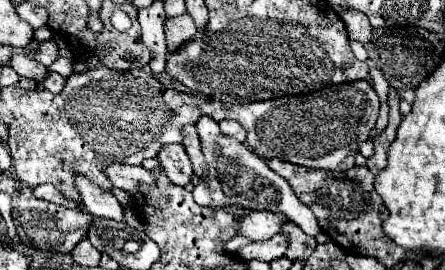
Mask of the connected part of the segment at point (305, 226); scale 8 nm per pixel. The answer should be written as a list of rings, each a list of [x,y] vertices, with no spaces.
[[[209,116],[199,118],[199,122],[195,126],[199,132],[203,156],[209,166],[205,180],[201,180],[193,190],[193,196],[201,206],[221,208],[221,206],[229,206],[229,204],[243,204],[247,210],[269,210],[269,212],[281,210],[305,234],[317,236],[321,232],[313,212],[305,204],[299,202],[299,198],[291,192],[291,186],[287,184],[287,180],[277,176],[275,172],[271,172],[271,168],[267,166],[267,162],[263,158],[259,158],[255,152],[251,152],[247,146],[243,146],[235,138],[221,134],[219,124],[215,120],[211,120]]]

